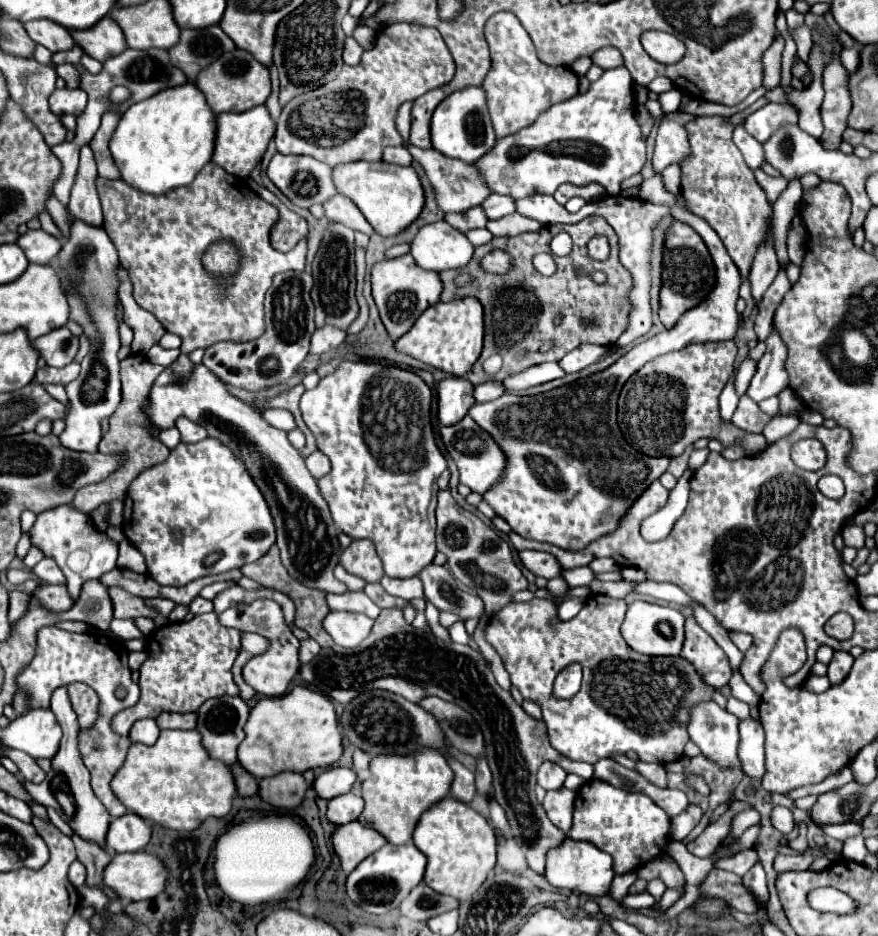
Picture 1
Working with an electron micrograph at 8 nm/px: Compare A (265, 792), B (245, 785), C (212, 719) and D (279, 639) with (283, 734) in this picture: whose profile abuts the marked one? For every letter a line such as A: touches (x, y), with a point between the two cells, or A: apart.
A: touches (281, 772)
B: touches (247, 771)
C: touches (244, 735)
D: touches (275, 696)

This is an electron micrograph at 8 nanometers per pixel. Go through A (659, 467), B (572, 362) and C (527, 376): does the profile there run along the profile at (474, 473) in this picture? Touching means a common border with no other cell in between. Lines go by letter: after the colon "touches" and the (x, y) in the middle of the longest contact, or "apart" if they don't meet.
A: touches (496, 444)
B: apart
C: apart

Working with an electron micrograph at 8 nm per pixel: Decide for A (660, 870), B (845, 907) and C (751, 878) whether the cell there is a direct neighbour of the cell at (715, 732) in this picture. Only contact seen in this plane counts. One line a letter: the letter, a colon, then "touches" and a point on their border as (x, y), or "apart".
A: apart
B: apart
C: apart

